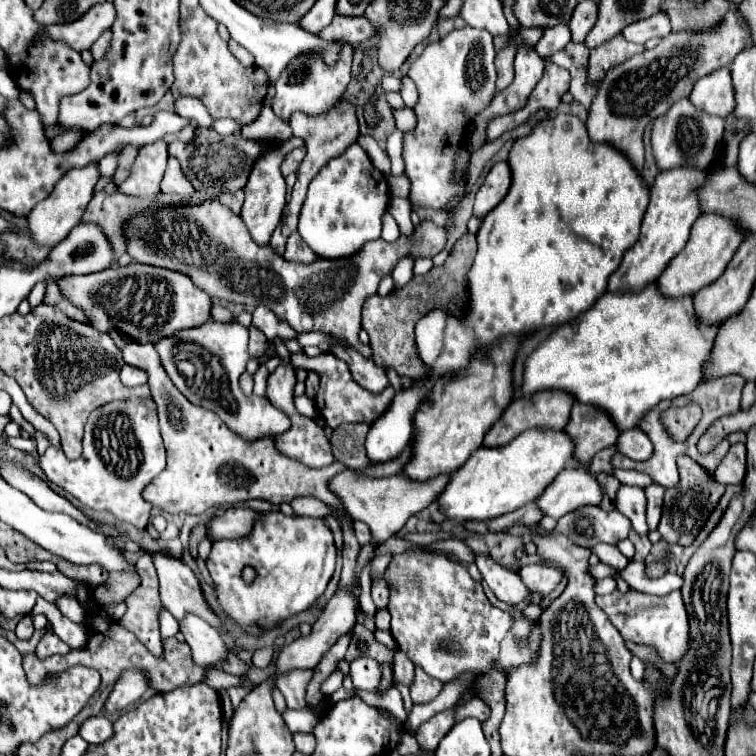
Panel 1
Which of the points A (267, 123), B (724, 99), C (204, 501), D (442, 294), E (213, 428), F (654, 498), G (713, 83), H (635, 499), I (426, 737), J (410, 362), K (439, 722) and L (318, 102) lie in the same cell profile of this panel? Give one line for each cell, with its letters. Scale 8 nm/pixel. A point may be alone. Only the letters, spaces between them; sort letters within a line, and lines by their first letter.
A
B G
C E
D J
F
H
I K
L

